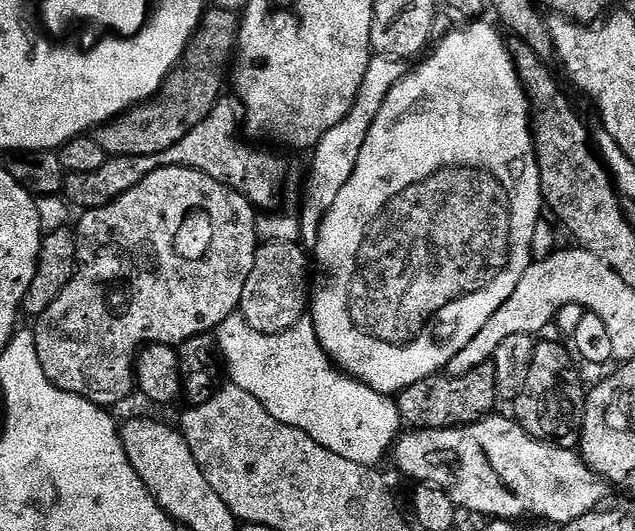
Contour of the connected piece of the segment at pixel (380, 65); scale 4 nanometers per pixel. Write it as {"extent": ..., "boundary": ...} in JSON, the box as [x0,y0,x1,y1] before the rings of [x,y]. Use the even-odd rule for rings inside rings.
{"extent":[300,55,408,249],"boundary":[[[375,55],[367,66],[366,76],[363,78],[362,88],[359,89],[351,112],[326,132],[326,136],[314,147],[312,154],[312,168],[308,176],[308,186],[304,194],[302,212],[300,212],[300,240],[305,249],[315,249],[320,239],[320,229],[325,217],[334,208],[340,193],[354,174],[358,164],[358,156],[366,145],[366,139],[373,128],[375,120],[384,107],[388,95],[395,89],[396,85],[404,79],[408,70],[404,68],[405,63],[399,59],[384,58]]]}

